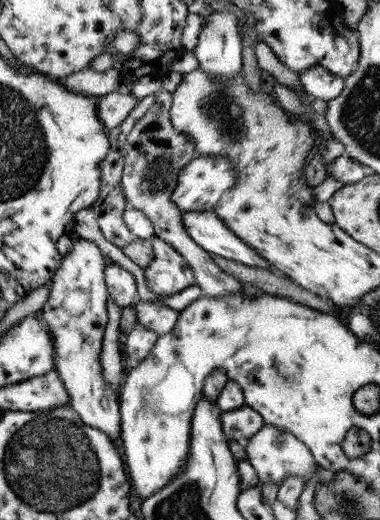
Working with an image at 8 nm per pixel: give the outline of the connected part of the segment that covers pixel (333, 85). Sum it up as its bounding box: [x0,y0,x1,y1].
[299,65,344,103]

